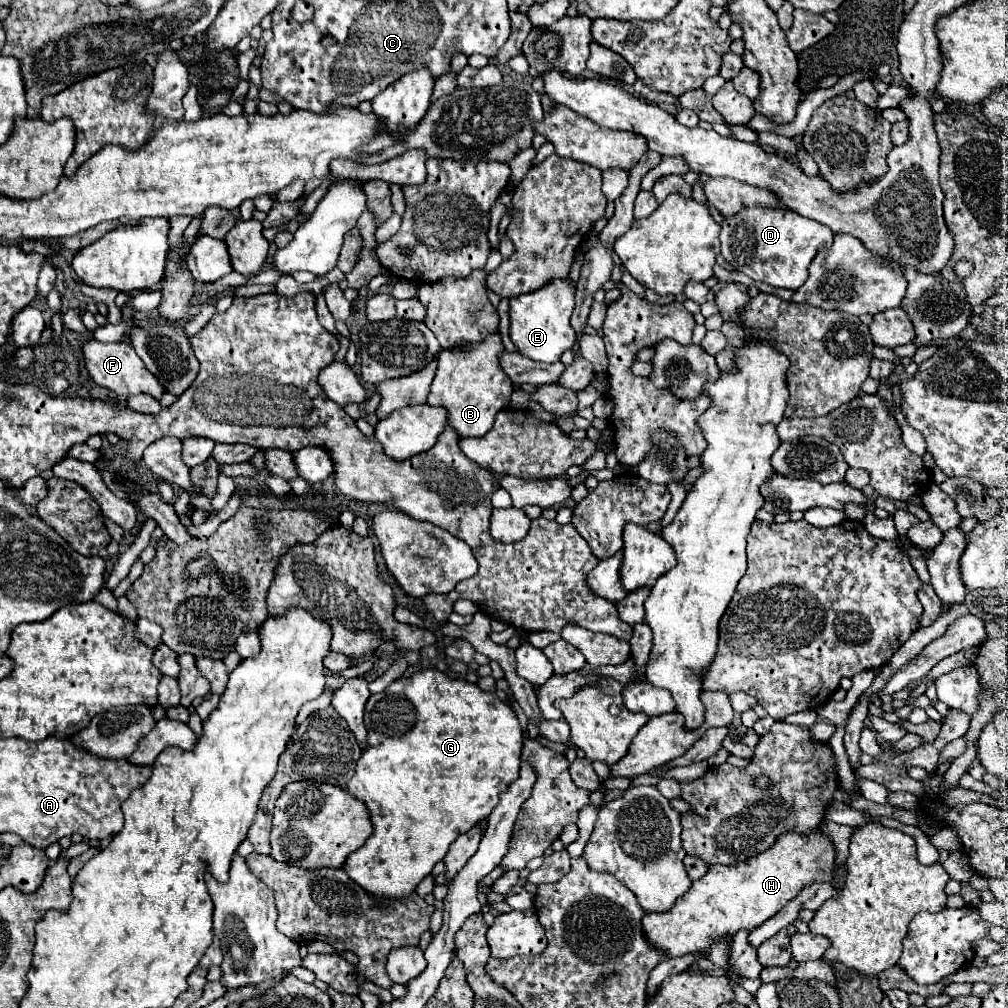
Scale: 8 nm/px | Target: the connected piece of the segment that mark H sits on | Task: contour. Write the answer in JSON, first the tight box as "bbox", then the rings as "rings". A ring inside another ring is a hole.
{"bbox":[642,828,834,958],"rings":[[[816,828],[806,836],[800,836],[796,832],[794,834],[786,832],[766,852],[752,856],[746,862],[740,862],[740,864],[734,864],[734,866],[712,864],[708,868],[708,874],[702,876],[700,880],[694,880],[690,890],[676,900],[672,910],[668,910],[664,914],[646,914],[642,918],[646,938],[654,946],[658,946],[660,950],[668,952],[670,958],[684,956],[684,954],[690,954],[690,952],[698,952],[698,950],[710,952],[710,944],[716,938],[720,938],[722,934],[732,936],[742,928],[746,928],[746,930],[758,928],[768,918],[778,914],[786,906],[786,902],[790,902],[804,886],[808,886],[810,882],[822,882],[828,876],[832,862],[834,862],[834,846],[830,844],[830,838],[824,830]]]}

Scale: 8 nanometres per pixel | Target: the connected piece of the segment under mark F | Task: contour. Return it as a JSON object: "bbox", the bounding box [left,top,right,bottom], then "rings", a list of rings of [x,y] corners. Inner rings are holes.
{"bbox":[82,338,164,398],"rings":[[[92,338],[92,340],[82,344],[82,356],[84,356],[84,364],[86,364],[86,370],[88,370],[90,378],[98,386],[104,386],[104,388],[108,388],[108,390],[112,390],[116,394],[124,394],[124,396],[150,394],[154,398],[160,398],[164,394],[162,384],[154,378],[154,374],[138,358],[134,348],[130,344],[126,344],[126,342],[106,344],[106,342],[100,342],[100,340]]]}

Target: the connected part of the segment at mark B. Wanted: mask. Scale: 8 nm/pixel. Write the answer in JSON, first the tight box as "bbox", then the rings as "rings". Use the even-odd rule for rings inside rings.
{"bbox":[426,334,514,438],"rings":[[[492,334],[486,340],[468,346],[464,352],[458,348],[450,348],[442,350],[438,356],[438,370],[426,404],[446,408],[448,426],[456,430],[460,438],[484,436],[492,428],[494,416],[510,402],[514,386],[498,364],[498,354],[502,350],[504,346],[500,334]]]}

